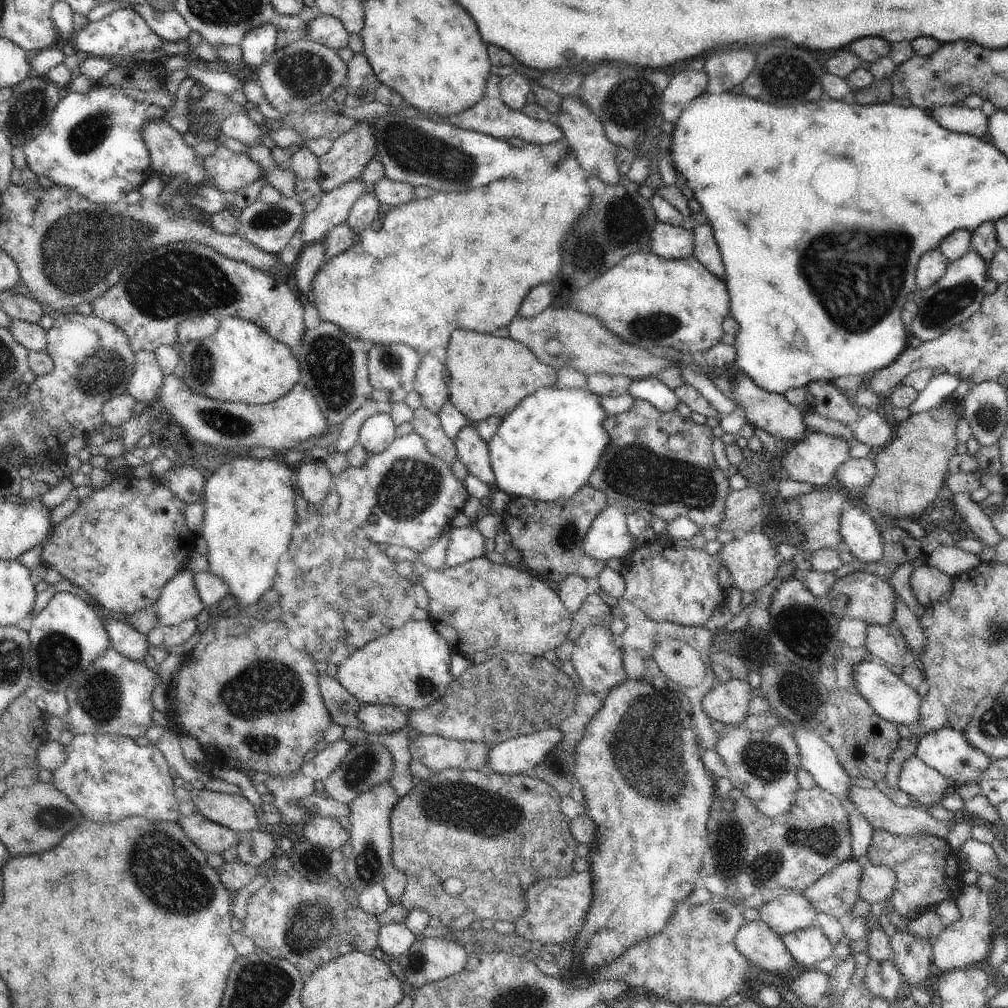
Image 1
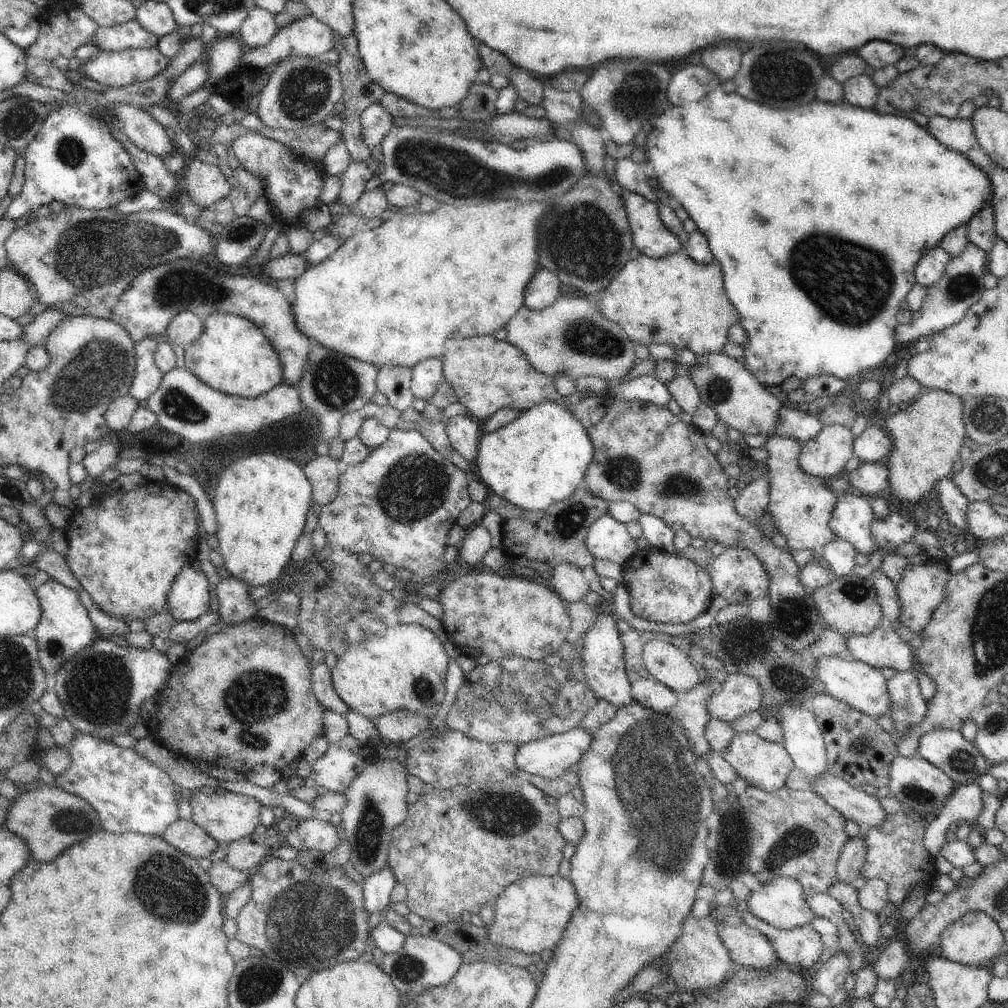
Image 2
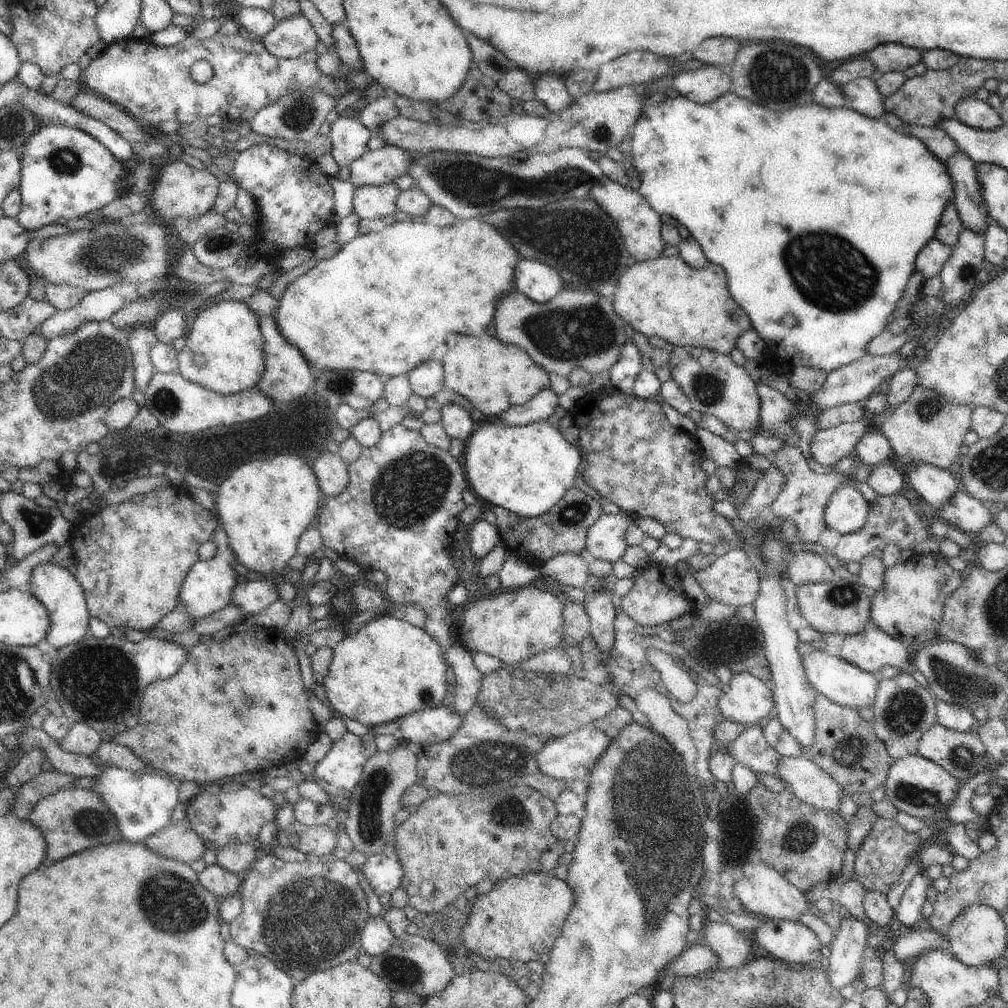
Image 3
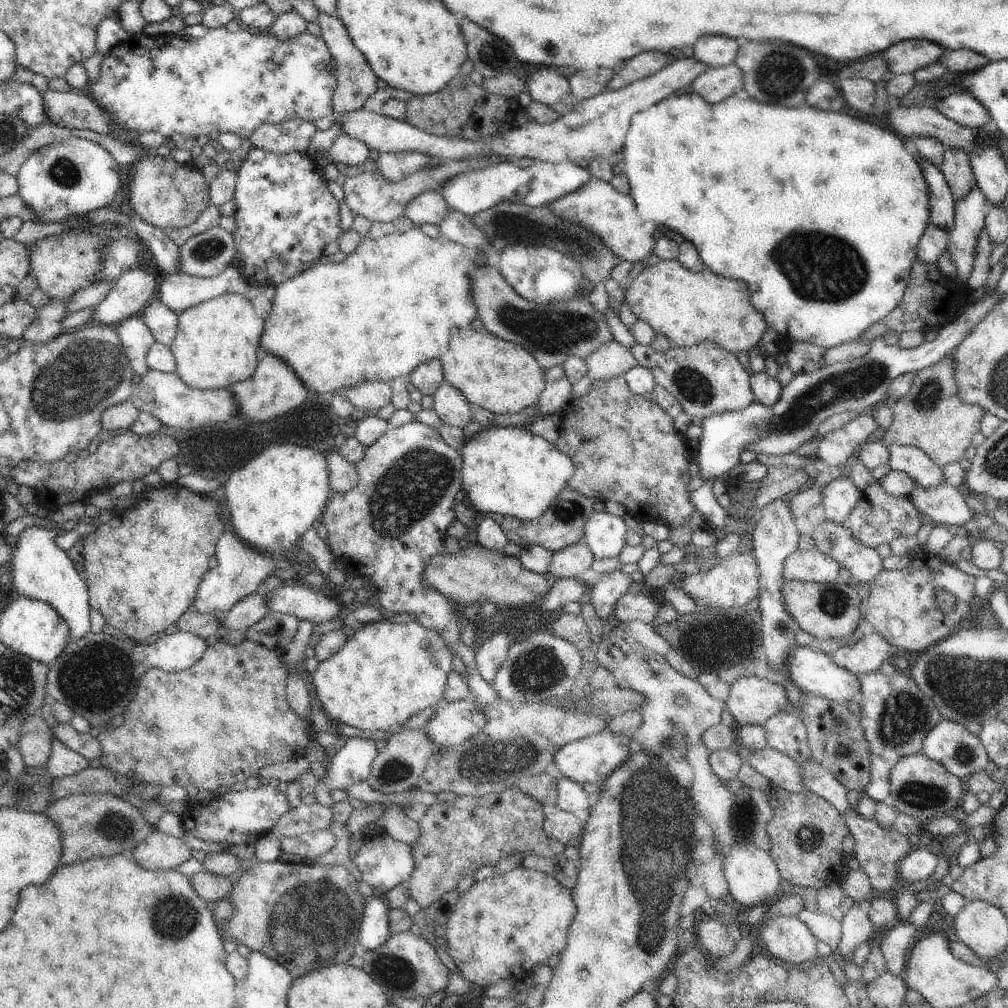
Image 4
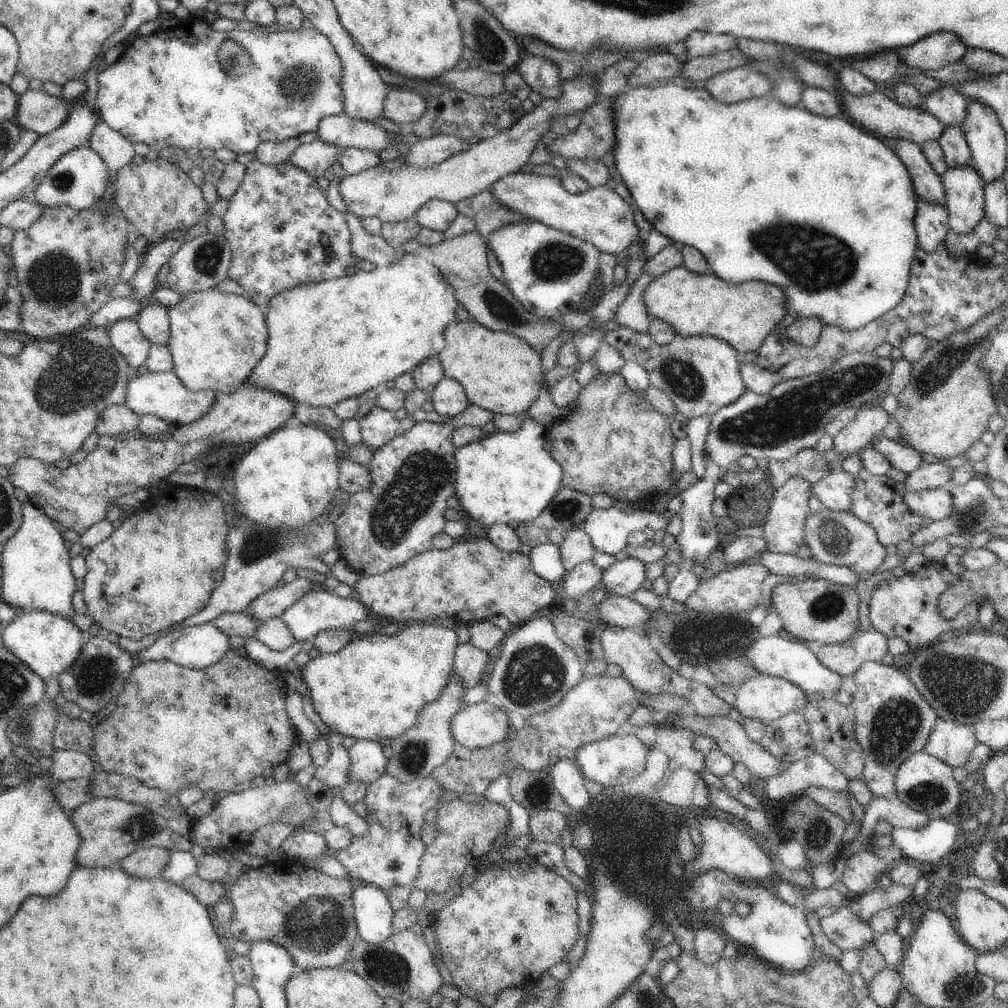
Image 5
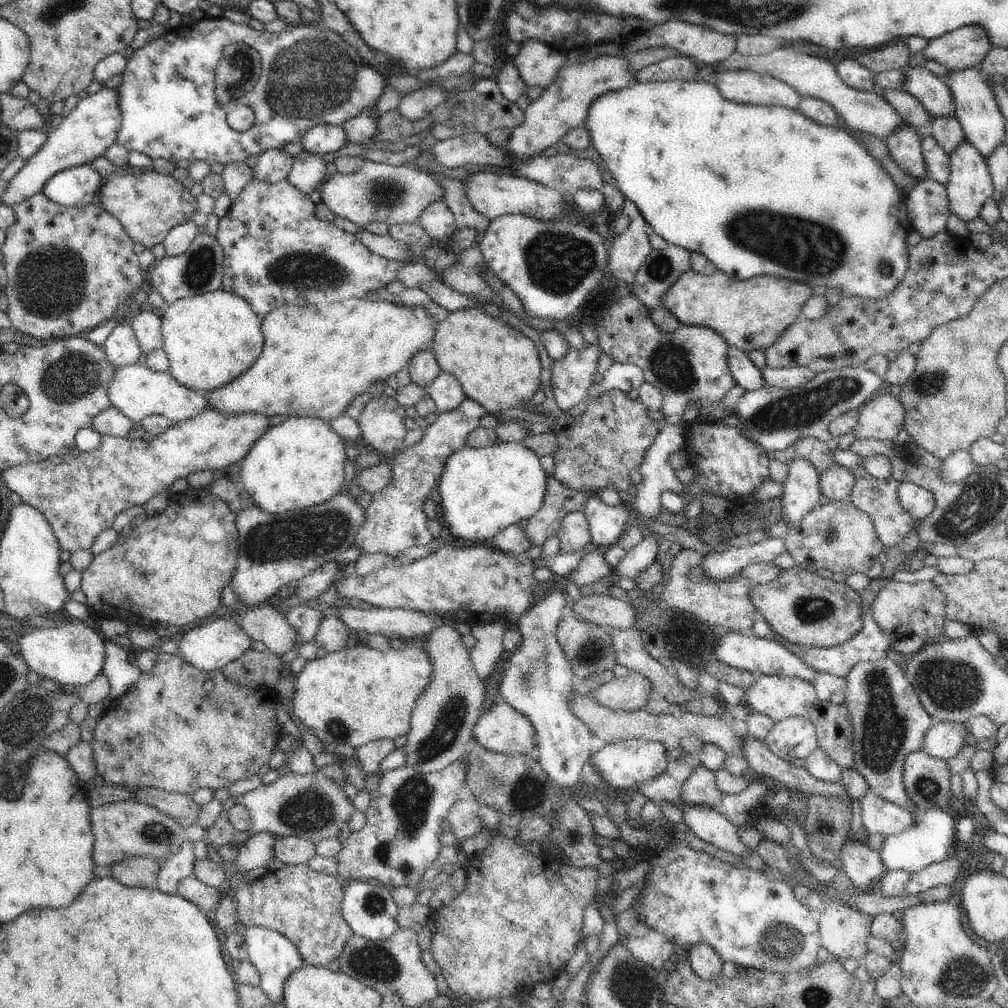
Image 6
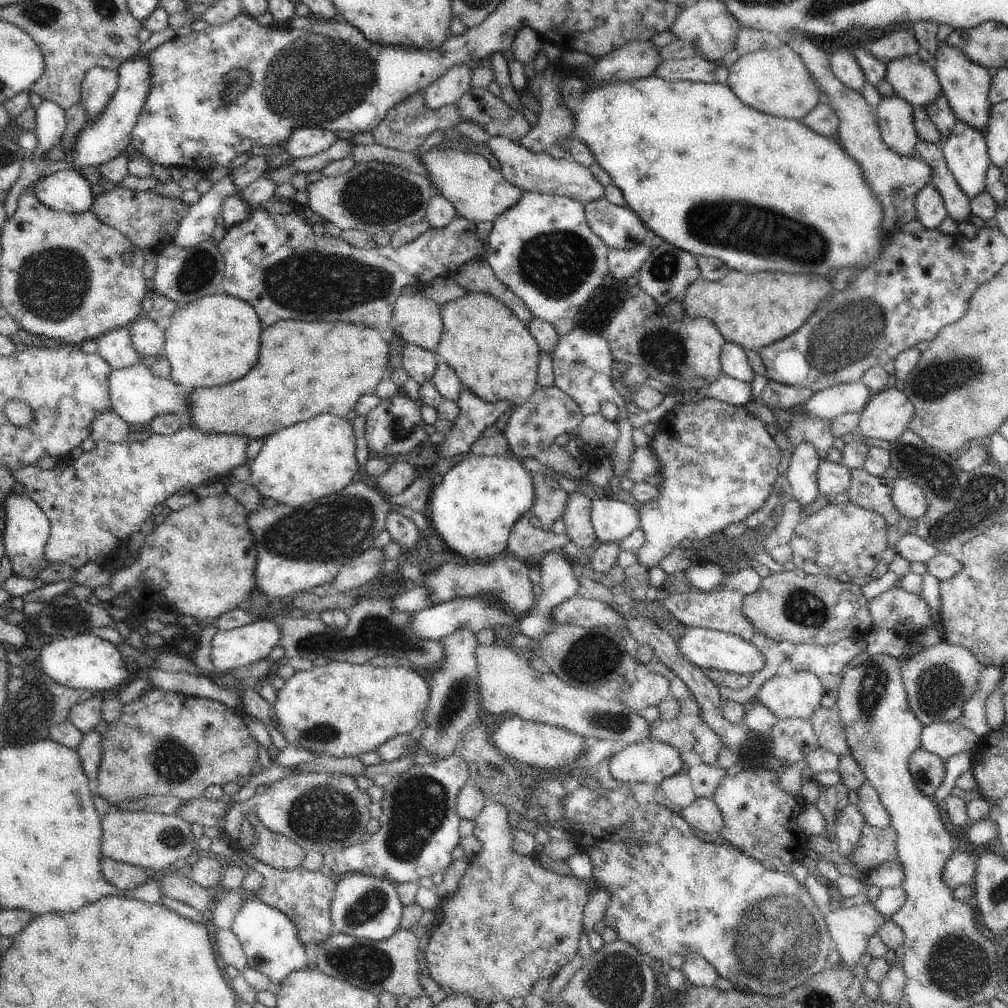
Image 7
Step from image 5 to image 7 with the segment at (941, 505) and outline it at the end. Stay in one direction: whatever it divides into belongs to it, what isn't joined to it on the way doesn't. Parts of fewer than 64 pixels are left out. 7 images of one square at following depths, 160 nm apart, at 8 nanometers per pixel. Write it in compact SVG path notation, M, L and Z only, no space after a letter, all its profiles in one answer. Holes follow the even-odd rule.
M896 479L891 497L900 514L914 523L926 514L928 501L925 490L913 479Z

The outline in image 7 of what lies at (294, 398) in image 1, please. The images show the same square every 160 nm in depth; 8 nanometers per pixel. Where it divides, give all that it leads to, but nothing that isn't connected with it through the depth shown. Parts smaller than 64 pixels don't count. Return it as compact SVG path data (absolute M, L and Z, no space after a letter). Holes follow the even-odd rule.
M142 362L118 370L113 369L108 388L113 411L129 425L150 423L155 416L162 413L177 414L185 421L189 418L187 405L189 391L185 391L171 379L154 376L154 373Z

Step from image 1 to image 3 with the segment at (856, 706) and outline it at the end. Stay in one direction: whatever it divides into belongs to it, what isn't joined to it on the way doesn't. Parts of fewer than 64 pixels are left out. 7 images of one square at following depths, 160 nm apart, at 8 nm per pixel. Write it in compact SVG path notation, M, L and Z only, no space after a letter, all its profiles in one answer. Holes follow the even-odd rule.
M820 693L815 696L813 711L815 716L815 735L812 746L804 756L821 766L822 770L827 772L835 783L838 783L838 786L846 795L852 795L855 792L858 792L858 794L862 794L862 792L871 793L874 789L883 786L892 760L886 745L874 734L871 721L864 721L856 708L839 705Z

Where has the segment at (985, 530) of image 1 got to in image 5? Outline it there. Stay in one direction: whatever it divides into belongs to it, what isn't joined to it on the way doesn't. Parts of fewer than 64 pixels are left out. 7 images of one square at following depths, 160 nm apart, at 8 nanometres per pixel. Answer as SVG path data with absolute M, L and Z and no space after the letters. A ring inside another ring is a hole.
M883 437L877 440L873 446L890 462L891 467L902 474L909 474L925 464L922 460L922 452L908 447L900 441Z

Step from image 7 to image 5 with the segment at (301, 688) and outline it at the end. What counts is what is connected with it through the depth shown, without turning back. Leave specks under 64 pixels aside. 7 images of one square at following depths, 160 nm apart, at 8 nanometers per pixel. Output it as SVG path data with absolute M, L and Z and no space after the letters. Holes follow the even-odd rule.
M434 621L409 623L394 636L384 634L381 629L372 634L356 635L338 653L321 654L303 668L304 683L308 685L312 706L326 726L344 737L370 741L397 738L414 726L418 712L426 704L437 700L450 682L459 635L458 629L444 628Z

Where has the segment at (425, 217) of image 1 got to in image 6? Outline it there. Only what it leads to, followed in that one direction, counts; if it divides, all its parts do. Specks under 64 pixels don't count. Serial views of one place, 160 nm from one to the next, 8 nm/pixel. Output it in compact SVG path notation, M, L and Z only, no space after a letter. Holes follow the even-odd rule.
M380 295L377 297L370 298L368 296L364 300L356 300L356 297L350 297L343 301L338 301L334 306L328 306L328 308L322 308L322 310L314 310L314 308L297 307L294 305L284 305L278 307L274 312L267 314L262 320L261 331L264 336L263 353L258 357L258 360L244 373L242 376L236 378L224 386L209 392L206 394L208 398L208 406L210 410L218 410L222 414L228 414L228 416L238 416L240 412L250 412L250 414L262 414L266 418L274 418L276 414L278 416L290 417L312 417L319 418L320 420L331 421L334 418L342 415L348 405L361 394L371 392L376 382L382 382L382 380L388 380L390 376L396 374L402 368L410 363L412 356L420 350L432 350L433 346L433 335L436 330L438 323L434 319L431 319L424 309L418 309L414 313L406 313L402 307L393 305L388 301L382 299Z

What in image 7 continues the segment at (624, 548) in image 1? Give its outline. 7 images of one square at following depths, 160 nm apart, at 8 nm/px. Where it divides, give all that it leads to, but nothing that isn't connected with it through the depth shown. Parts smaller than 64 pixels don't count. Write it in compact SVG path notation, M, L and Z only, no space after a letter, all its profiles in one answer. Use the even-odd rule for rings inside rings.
M616 499L593 500L591 523L599 544L621 542L641 526L638 506Z

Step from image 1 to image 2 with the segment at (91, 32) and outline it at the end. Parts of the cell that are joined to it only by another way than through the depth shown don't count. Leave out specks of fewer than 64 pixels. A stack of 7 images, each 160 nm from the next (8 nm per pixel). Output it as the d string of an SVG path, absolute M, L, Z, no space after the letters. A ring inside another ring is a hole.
M136 20L116 24L116 26L100 26L94 32L92 44L102 53L121 53L122 50L150 49L157 47L159 39L142 28Z

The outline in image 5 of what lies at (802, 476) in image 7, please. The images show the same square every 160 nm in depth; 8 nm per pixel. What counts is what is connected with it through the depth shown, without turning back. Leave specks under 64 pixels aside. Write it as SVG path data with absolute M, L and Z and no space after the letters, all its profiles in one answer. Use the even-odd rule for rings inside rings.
M800 476L790 478L772 498L772 506L768 510L768 522L763 527L766 551L771 553L796 553L803 545L803 530L806 518L812 513L808 508L808 502L813 497L813 486Z

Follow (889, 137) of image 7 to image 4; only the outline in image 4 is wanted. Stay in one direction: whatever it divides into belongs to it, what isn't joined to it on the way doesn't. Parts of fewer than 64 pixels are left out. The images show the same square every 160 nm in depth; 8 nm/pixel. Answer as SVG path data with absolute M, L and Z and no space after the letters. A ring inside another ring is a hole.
M920 155L913 156L922 169L929 188L929 220L951 231L955 217L955 200L942 171Z

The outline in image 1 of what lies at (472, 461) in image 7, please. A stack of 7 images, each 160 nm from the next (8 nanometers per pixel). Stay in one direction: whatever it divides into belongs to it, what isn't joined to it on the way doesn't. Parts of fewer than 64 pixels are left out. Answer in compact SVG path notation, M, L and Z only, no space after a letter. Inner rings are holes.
M552 386L538 388L534 394L520 400L520 404L503 418L496 434L487 443L492 470L496 474L496 490L510 497L524 496L540 502L555 502L560 498L571 498L587 485L610 442L610 432L604 428L609 416L599 398L587 389Z

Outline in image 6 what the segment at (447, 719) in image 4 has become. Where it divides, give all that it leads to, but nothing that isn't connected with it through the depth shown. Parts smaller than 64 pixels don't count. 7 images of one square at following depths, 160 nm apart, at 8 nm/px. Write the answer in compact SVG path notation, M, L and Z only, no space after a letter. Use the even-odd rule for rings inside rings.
M510 704L487 706L472 730L472 739L488 751L526 755L536 746L534 726Z

